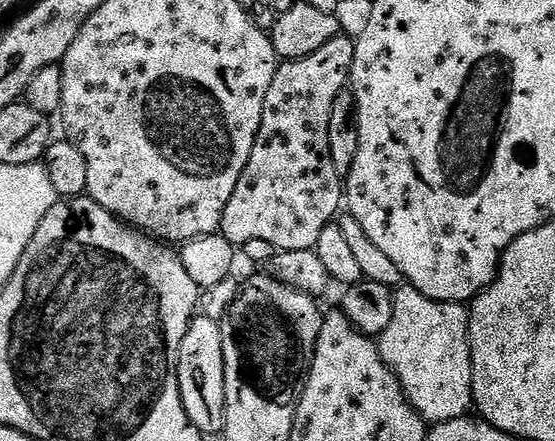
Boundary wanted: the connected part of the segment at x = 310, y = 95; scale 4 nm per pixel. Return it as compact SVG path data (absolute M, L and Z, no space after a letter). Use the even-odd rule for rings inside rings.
M342 34L327 42L327 46L323 46L322 49L315 50L315 54L307 54L307 58L278 63L275 78L271 78L271 90L267 90L267 98L263 102L263 118L259 126L259 134L255 138L255 146L251 150L251 158L247 158L247 166L243 174L239 174L239 182L235 182L235 194L231 194L231 202L227 202L227 210L223 210L221 215L220 235L228 238L234 246L243 246L247 242L258 240L271 242L271 246L282 252L311 252L316 249L319 234L323 234L325 227L338 219L343 208L343 178L335 170L335 162L331 162L331 141L327 138L327 130L331 126L331 110L335 106L335 98L339 98L339 94L346 91L353 74L354 62L354 37Z

